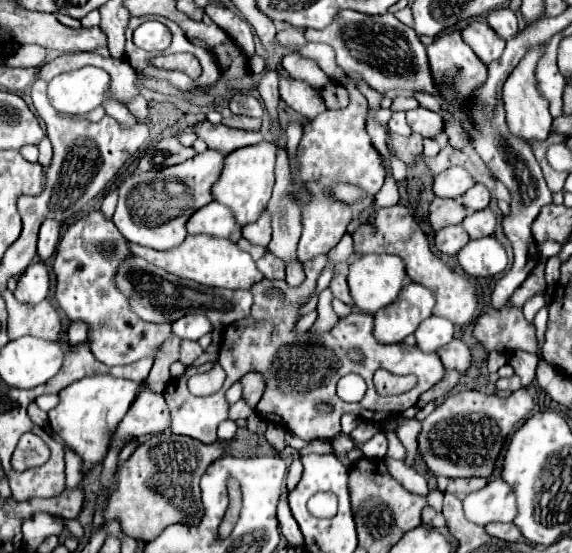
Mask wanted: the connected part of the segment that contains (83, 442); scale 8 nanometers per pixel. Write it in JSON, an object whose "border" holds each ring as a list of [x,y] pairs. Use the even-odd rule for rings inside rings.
{"border":[[[96,375],[80,379],[78,383],[72,383],[66,387],[60,395],[64,395],[64,401],[50,411],[50,427],[52,431],[62,437],[68,449],[72,449],[82,459],[82,477],[86,477],[94,465],[100,465],[108,453],[110,435],[116,431],[118,423],[124,419],[128,407],[132,405],[138,383],[116,379],[110,375]]]}

